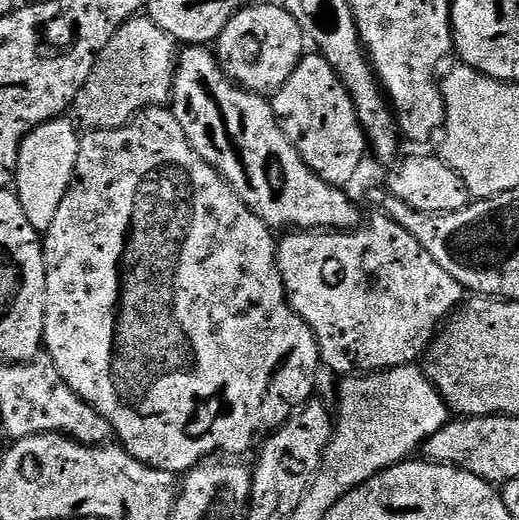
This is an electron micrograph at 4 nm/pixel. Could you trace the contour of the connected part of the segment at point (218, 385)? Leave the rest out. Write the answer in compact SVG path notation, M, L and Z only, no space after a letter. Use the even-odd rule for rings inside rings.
M168 107L144 108L122 128L95 128L78 139L73 180L67 194L63 194L63 202L59 202L59 211L51 226L43 233L47 270L43 348L46 353L49 351L48 359L59 370L61 380L108 422L112 435L118 436L125 451L139 462L155 470L184 474L216 457L213 456L216 452L241 458L257 439L260 441L266 434L276 432L314 395L317 368L322 367L321 348L311 326L307 326L285 298L283 278L277 268L278 241L273 236L274 229L264 224L237 197L233 187L189 145L183 126L179 126Z

